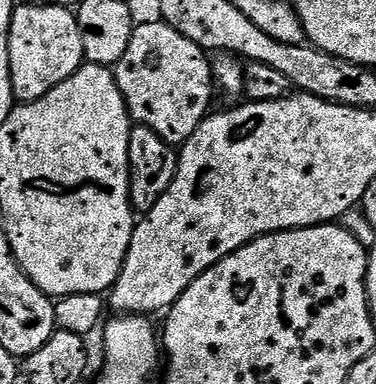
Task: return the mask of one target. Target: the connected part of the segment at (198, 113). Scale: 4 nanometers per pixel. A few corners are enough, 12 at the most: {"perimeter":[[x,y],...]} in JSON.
{"perimeter":[[162,19],[114,66],[128,116],[179,147],[209,116],[209,54]]}

